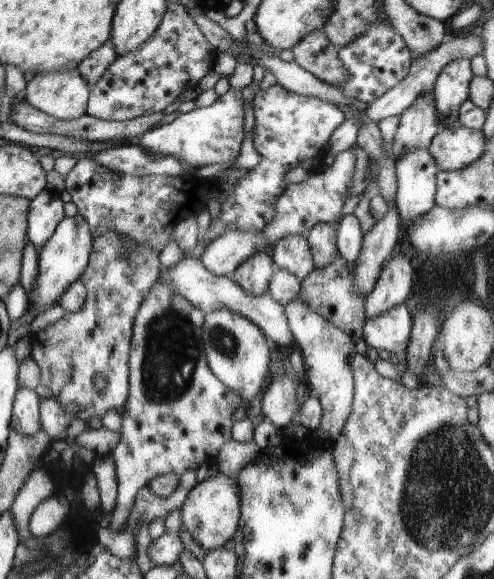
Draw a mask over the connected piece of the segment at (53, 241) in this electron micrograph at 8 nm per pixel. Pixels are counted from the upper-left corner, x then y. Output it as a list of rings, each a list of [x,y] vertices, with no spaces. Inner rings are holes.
[[[77,213],[72,217],[63,217],[52,235],[40,246],[37,255],[36,275],[32,287],[25,292],[27,309],[31,309],[34,318],[51,305],[55,305],[63,291],[80,277],[88,265],[88,256],[92,247],[92,236],[87,221]]]

